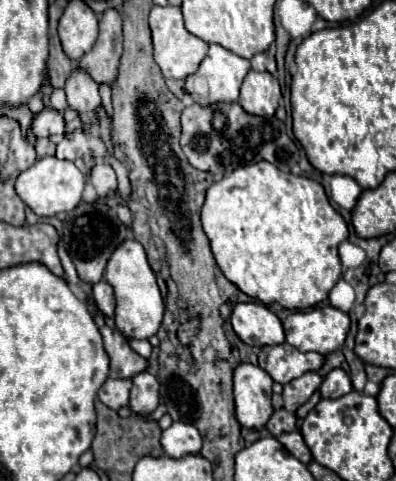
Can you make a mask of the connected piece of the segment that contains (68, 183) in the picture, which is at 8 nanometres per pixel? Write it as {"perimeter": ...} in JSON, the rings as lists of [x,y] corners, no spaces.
{"perimeter":[[[44,157],[36,161],[30,169],[20,173],[20,177],[16,179],[16,193],[38,217],[54,217],[60,211],[76,209],[76,205],[82,199],[84,185],[86,185],[86,175],[72,161]]]}

